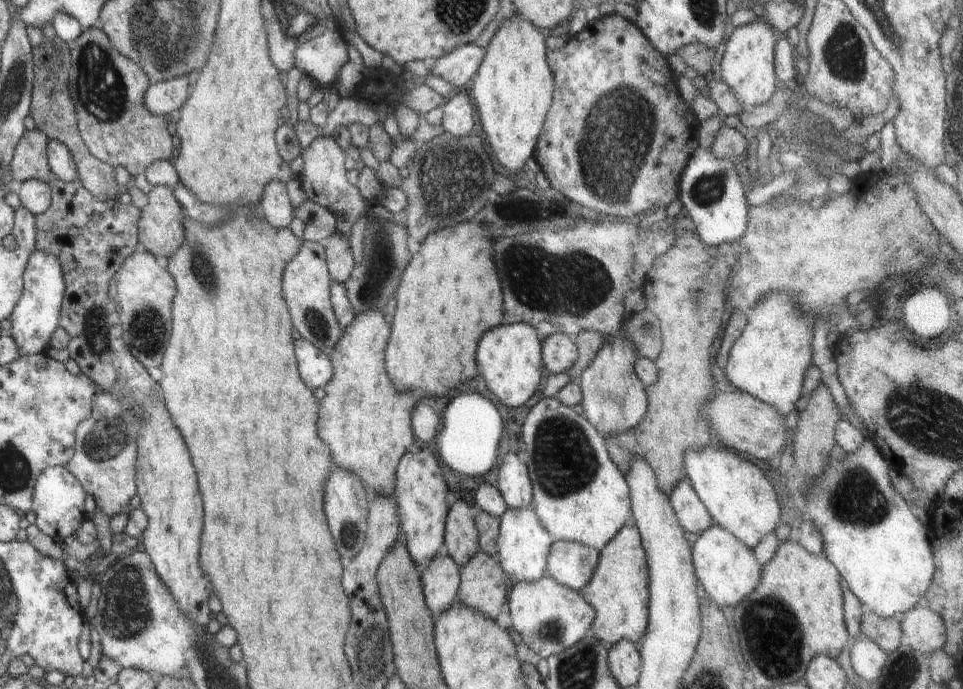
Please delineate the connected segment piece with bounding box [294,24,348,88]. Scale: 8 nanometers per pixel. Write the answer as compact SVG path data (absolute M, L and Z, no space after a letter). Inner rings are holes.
M332 24L330 36L312 40L312 46L299 46L294 51L294 65L323 88L334 86L343 64L348 62L346 44L340 30Z

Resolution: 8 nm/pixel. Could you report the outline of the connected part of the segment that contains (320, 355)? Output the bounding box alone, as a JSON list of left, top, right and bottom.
[294,340,334,388]

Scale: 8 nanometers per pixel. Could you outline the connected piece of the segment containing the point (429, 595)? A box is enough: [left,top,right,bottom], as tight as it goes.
[418,554,461,619]

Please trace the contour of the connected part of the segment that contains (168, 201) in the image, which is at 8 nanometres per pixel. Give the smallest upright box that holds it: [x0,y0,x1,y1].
[141,186,184,258]

